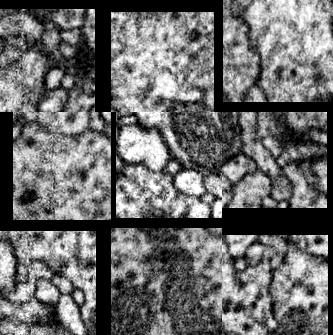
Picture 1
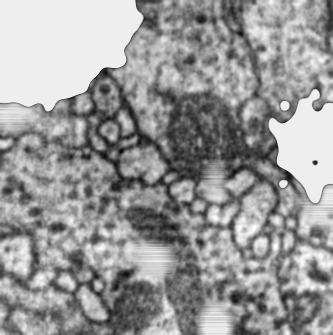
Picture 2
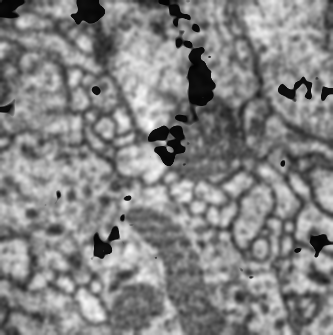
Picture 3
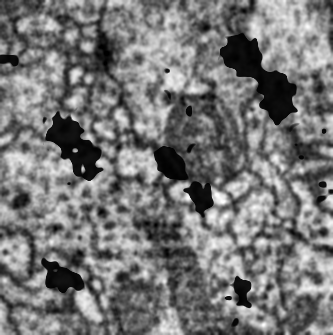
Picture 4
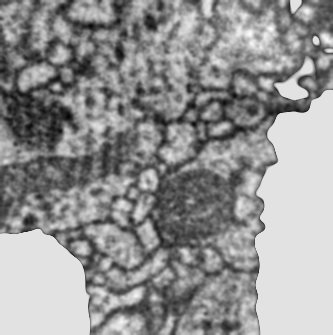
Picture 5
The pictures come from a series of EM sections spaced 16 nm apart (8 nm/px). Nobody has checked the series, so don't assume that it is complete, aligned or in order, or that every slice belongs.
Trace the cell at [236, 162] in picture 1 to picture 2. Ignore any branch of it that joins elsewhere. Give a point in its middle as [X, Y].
[243, 180]

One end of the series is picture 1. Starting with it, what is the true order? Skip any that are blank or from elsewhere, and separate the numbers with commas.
1, 4, 5, 2, 3

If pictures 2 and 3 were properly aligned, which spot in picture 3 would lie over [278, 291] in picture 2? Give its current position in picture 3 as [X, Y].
[279, 292]

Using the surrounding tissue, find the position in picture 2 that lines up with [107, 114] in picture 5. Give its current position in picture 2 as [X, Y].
[115, 238]

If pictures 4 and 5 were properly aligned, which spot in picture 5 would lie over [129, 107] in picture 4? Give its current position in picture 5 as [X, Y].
[231, 136]

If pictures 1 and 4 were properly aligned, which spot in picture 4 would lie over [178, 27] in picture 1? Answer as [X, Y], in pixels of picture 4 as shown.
[186, 17]

